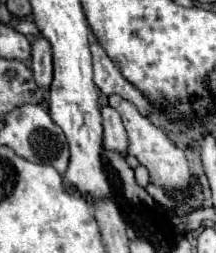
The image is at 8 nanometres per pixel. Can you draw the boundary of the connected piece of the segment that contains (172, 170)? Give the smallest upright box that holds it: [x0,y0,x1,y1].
[109,95,191,191]

